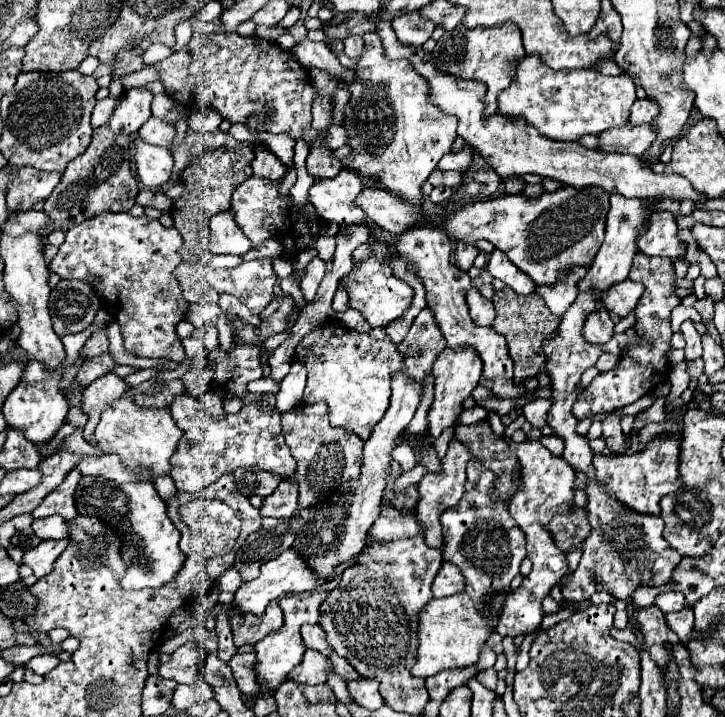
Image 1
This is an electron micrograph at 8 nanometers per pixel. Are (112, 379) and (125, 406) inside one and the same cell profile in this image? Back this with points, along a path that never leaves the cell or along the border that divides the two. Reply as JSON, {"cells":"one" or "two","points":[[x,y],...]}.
{"cells":"two","points":[[96,445],[93,434],[99,425],[102,413],[112,401],[118,400],[127,391]]}

